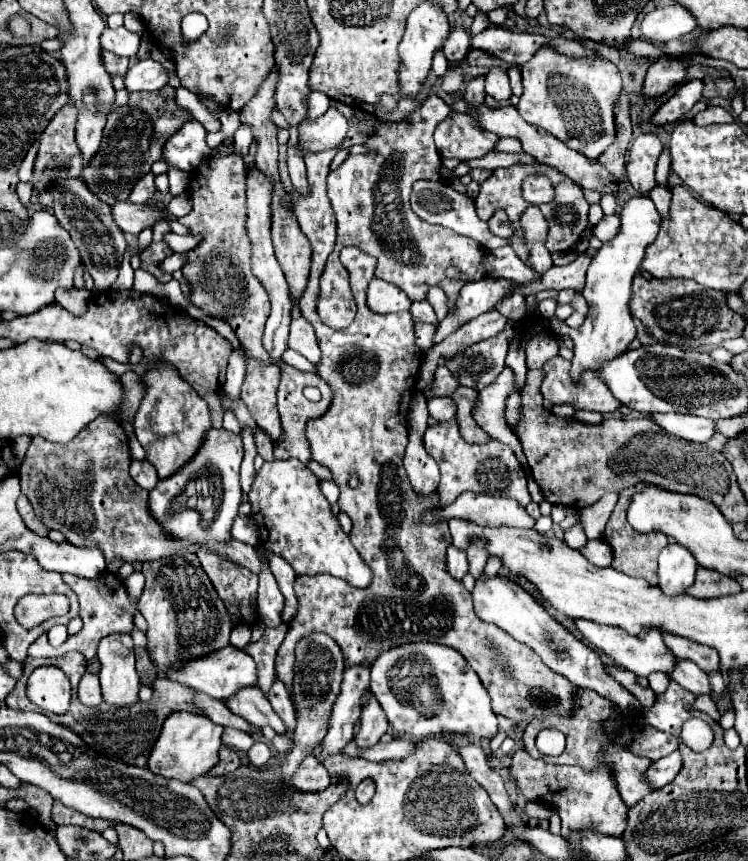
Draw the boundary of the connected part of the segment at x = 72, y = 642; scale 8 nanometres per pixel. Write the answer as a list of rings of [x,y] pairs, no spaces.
[[[103,573],[97,579],[81,579],[77,575],[63,575],[65,583],[77,593],[79,597],[79,617],[83,619],[83,629],[67,637],[67,641],[61,647],[51,647],[47,641],[47,635],[41,635],[31,647],[29,657],[61,657],[69,651],[79,651],[85,655],[85,659],[93,659],[97,655],[97,643],[111,633],[131,633],[133,629],[133,613],[137,605],[129,599],[125,585],[111,573]]]

